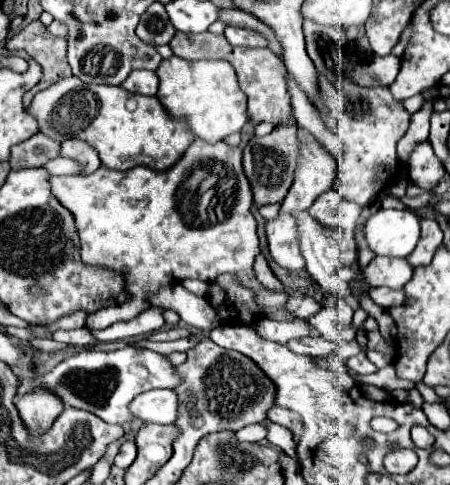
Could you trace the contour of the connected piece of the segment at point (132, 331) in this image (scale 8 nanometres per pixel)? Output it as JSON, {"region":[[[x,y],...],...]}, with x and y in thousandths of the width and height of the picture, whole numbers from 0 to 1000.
{"region":[[[333,633],[280,666],[253,666],[240,678],[231,678],[222,687],[204,687],[204,691],[218,703],[262,703],[262,699],[293,699],[293,695],[311,695],[324,687],[351,682],[360,670],[364,670],[360,637]]]}

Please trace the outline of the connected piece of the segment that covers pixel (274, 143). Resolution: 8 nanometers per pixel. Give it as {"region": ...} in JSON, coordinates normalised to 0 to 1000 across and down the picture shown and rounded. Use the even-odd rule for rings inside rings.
{"region":[[[618,258],[587,282],[560,282],[542,303],[542,357],[564,398],[564,431],[627,419],[653,373],[653,353],[667,324],[667,287],[658,258]]]}

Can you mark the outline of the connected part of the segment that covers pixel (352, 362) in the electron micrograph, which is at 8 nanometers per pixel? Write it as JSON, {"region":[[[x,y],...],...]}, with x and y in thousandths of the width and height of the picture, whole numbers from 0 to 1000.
{"region":[[[796,728],[796,732],[787,732],[787,736],[778,736],[773,740],[773,748],[769,748],[782,765],[791,765],[791,769],[800,769],[800,773],[813,773],[813,769],[836,769],[840,765],[840,757],[813,736],[813,728]]]}

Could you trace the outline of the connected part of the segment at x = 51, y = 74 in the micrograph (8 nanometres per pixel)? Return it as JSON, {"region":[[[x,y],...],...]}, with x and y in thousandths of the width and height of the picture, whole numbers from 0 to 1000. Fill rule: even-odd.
{"region":[[[89,43],[62,47],[40,72],[18,80],[13,101],[53,101],[93,134],[93,167],[53,196],[58,225],[71,216],[71,204],[84,188],[107,184],[129,163],[160,159],[160,142],[147,126],[147,80],[111,85],[111,76],[102,76],[102,56]]]}

